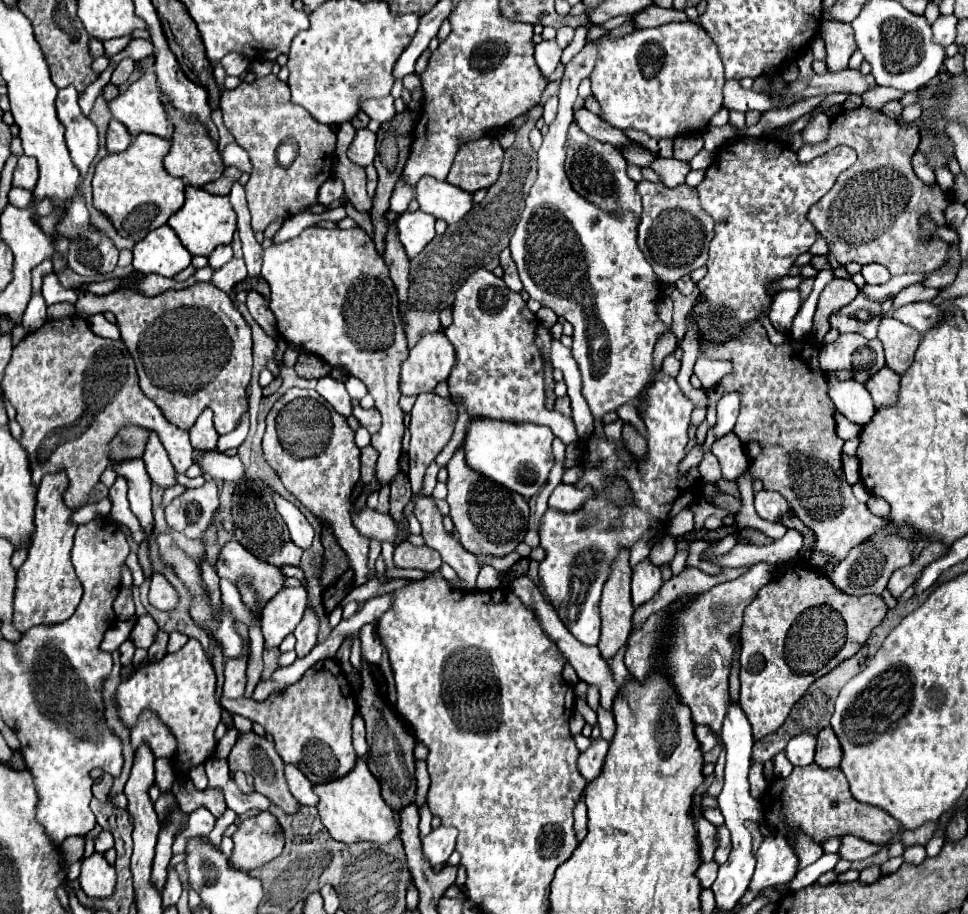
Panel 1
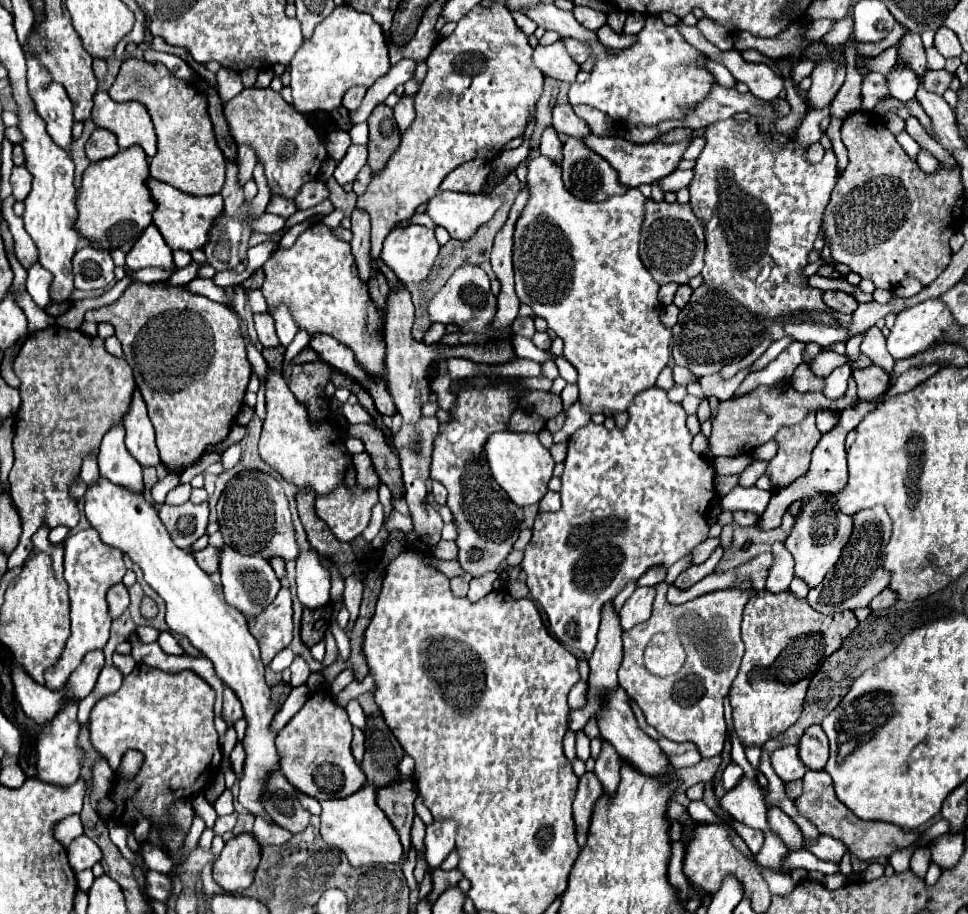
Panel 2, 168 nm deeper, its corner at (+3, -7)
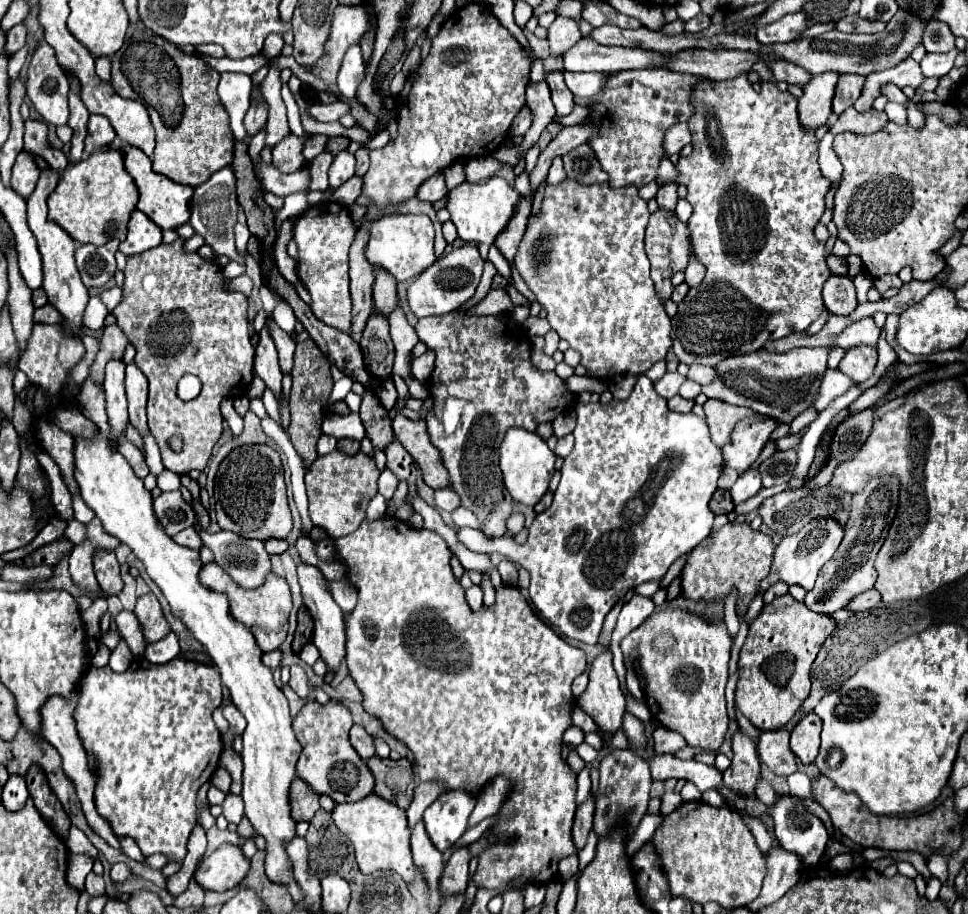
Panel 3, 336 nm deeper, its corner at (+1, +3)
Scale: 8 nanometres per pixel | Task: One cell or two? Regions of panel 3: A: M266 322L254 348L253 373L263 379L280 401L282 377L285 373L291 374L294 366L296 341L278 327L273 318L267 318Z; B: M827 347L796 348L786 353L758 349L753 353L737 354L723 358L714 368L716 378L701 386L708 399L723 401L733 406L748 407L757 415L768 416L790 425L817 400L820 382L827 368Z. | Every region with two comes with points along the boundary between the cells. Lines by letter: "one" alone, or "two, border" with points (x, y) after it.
A: two, border (266, 325), (269, 327), (270, 336), (277, 352), (278, 365), (283, 374)
B: one

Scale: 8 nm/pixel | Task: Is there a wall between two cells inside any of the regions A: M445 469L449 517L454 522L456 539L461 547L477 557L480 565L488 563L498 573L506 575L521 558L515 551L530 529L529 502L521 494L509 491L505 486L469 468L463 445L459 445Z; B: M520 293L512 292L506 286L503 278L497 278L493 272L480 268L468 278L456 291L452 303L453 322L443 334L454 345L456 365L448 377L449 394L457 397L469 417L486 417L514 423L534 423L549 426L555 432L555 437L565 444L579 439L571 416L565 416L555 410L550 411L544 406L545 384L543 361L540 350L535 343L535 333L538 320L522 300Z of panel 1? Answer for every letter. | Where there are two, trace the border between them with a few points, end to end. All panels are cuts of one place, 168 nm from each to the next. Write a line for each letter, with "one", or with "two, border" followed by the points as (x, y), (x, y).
A: two, border (514, 552), (511, 551), (500, 557), (491, 555), (477, 557)
B: one

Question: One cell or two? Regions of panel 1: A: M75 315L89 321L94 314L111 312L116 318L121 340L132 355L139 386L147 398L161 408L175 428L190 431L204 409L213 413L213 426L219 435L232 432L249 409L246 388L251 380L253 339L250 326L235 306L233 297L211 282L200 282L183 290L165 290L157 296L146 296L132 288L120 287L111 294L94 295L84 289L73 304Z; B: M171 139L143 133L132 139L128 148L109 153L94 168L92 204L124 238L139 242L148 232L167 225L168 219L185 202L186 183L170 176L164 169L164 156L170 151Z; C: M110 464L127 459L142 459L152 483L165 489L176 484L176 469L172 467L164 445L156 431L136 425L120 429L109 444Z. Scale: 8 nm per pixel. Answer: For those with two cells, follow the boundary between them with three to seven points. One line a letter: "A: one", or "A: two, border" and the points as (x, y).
A: one
B: one
C: two, border (149, 431), (141, 455), (142, 458)

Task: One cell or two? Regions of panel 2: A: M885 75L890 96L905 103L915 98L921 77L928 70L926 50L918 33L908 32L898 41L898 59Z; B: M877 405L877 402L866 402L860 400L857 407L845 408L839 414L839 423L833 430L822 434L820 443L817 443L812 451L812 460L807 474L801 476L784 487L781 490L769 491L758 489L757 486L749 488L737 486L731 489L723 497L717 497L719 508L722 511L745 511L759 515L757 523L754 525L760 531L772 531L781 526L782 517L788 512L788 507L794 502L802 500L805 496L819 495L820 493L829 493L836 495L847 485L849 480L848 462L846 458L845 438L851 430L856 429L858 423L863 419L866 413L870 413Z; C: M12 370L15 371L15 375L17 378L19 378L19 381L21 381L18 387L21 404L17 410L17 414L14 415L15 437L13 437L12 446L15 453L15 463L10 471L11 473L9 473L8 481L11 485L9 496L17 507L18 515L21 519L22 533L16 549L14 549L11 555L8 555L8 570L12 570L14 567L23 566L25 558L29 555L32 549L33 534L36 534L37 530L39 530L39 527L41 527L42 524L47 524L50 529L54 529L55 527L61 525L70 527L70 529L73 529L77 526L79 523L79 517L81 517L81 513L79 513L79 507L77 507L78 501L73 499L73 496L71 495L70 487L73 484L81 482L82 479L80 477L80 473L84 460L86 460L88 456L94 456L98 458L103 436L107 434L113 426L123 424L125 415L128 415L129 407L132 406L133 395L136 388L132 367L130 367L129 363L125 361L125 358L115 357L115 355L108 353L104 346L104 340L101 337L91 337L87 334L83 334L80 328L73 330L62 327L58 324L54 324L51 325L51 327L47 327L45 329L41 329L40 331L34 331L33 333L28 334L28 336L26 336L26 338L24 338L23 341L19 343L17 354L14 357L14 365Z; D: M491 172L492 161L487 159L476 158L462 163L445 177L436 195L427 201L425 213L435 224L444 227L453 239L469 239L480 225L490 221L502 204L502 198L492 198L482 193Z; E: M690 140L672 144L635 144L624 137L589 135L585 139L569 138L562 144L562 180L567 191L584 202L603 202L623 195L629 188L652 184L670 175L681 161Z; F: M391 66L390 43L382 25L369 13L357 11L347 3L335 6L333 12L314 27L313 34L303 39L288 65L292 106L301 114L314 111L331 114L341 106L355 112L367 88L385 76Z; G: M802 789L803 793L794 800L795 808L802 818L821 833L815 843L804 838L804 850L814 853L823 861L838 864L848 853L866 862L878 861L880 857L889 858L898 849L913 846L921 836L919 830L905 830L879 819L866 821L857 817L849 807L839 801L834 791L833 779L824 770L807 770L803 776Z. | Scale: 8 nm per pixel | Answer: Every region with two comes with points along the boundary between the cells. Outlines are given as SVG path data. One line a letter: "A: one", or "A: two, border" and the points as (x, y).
A: two, border (898, 59), (905, 61), (920, 77)
B: two, border (773, 491), (766, 504), (759, 516)
C: one
D: two, border (439, 190), (460, 192), (481, 192)
E: two, border (584, 139), (583, 141), (612, 167), (618, 179), (629, 187)
F: two, border (366, 88), (359, 85), (350, 88), (343, 95), (342, 105)
G: two, border (821, 834), (838, 839), (850, 852)

